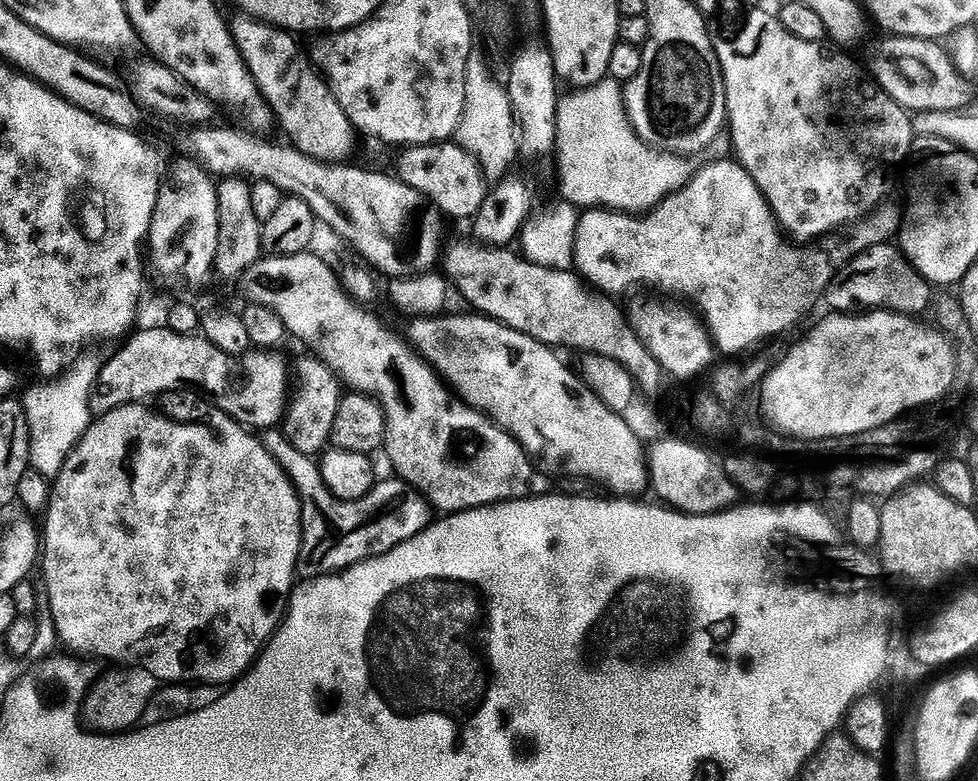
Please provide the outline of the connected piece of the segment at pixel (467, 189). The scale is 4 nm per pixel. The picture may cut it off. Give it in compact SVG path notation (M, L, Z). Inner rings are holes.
M455 142L423 144L405 147L396 166L398 178L423 196L435 211L452 220L471 221L484 205L490 191L490 181L479 162Z

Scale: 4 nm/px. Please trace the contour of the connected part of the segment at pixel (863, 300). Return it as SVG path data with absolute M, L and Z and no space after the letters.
M891 243L880 244L861 256L854 256L837 271L826 293L826 304L836 314L856 314L861 310L887 310L902 316L923 317L923 312L933 307L933 285L922 279L918 270Z

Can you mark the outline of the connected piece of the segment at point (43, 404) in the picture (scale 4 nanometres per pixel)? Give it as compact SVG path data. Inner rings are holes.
M84 358L77 359L71 370L65 371L59 378L40 382L44 384L30 389L22 396L26 422L30 426L28 462L31 471L43 477L45 481L55 481L62 466L66 466L66 458L76 449L78 442L88 433L89 426L94 423L92 394L100 369L99 363L84 361Z

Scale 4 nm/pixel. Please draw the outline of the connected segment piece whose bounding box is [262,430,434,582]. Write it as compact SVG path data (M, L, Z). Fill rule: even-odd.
M283 431L263 433L264 449L280 463L300 497L300 559L296 561L299 579L304 582L347 571L364 560L375 560L402 542L425 532L434 520L434 509L419 490L405 480L381 479L360 500L340 500L324 485L319 463L304 456L285 438Z

